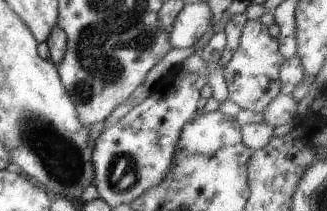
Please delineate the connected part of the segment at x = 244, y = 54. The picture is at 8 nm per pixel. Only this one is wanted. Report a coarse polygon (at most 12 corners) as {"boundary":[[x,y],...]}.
{"boundary":[[248,20],[228,99],[261,113],[280,94],[280,42]]}

